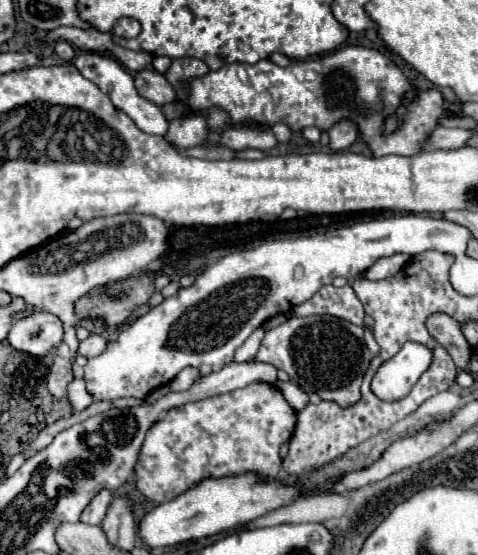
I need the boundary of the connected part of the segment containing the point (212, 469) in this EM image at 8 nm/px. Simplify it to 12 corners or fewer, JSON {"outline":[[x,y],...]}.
{"outline":[[271,383],[169,409],[135,485],[159,505],[207,477],[279,477],[295,411]]}

